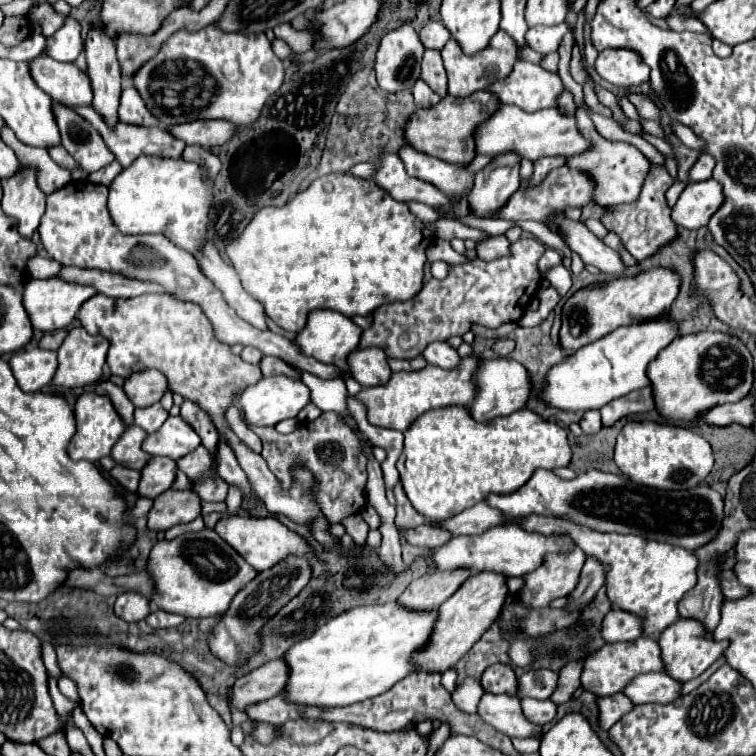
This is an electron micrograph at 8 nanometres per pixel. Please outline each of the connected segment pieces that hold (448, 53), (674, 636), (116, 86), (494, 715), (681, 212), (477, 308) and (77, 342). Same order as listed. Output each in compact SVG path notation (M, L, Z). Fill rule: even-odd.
M500 30L500 34L496 34L496 38L492 38L492 42L488 44L488 50L484 50L484 54L474 54L474 56L466 56L460 50L460 46L456 46L456 42L450 38L442 48L442 60L448 72L448 92L452 96L470 96L472 92L486 90L492 82L508 76L514 62L518 60L518 50L516 42L512 42L512 38L508 38L508 34Z
M680 618L672 626L668 626L668 630L662 630L658 644L662 650L662 660L664 660L666 672L680 682L688 682L690 678L696 678L706 668L710 668L722 656L724 646L728 642L724 642L724 640L716 642L714 638L704 638L704 630L700 630L698 622L688 622L688 618Z
M100 28L92 30L86 38L86 62L88 76L94 90L94 110L104 118L108 126L118 124L118 106L122 94L120 64L116 60L116 44Z
M484 694L478 704L482 720L510 738L536 738L542 736L542 726L536 726L524 718L520 700L508 694Z
M714 178L704 180L704 182L690 182L676 206L672 208L672 220L680 228L696 230L700 226L706 226L712 214L724 204L724 190L720 182Z
M520 238L512 244L512 254L506 258L498 258L494 262L476 258L460 266L452 266L448 278L428 280L414 300L380 306L372 314L372 326L362 332L360 344L364 348L380 346L390 358L412 360L420 356L430 342L448 340L450 336L464 336L472 324L498 328L504 322L518 322L528 302L540 288L540 272L536 262L544 250L546 246L540 240Z
M82 326L72 328L58 350L58 370L52 382L66 388L96 384L102 376L106 352L108 340L104 336L92 336Z

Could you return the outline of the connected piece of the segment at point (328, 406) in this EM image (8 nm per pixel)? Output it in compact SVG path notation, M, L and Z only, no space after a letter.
M292 366L296 372L300 372L300 380L310 388L312 392L312 404L316 404L322 412L334 412L338 414L344 422L348 422L348 426L352 426L352 430L356 430L356 434L360 434L356 420L350 416L348 412L348 390L344 380L320 380L318 376L308 374L306 370L300 370L296 366Z

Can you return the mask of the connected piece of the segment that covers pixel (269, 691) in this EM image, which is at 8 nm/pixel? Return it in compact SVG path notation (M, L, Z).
M282 658L266 662L264 666L244 674L234 682L228 706L246 712L248 706L278 696L282 692L286 676L288 676L288 666Z

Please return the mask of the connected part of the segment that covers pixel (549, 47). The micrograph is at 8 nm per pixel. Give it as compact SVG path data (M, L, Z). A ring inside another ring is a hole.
M566 20L560 22L560 26L552 26L552 28L548 28L548 26L536 26L536 28L530 28L526 32L526 42L536 52L548 54L548 52L556 52L558 50L562 38L568 32L572 32L572 28L570 28L570 24Z

